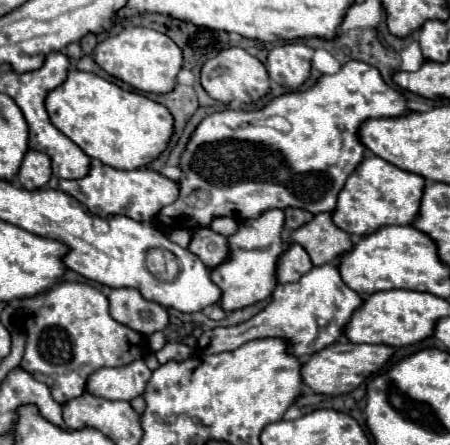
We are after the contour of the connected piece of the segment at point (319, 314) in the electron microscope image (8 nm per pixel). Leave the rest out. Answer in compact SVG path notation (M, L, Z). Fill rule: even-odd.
M337 265L313 267L297 283L277 285L273 301L249 321L233 327L215 327L203 331L203 335L197 339L197 353L213 355L221 351L235 351L253 339L279 337L287 341L287 353L301 359L331 345L343 333L343 327L349 323L361 301L361 295L343 283Z

